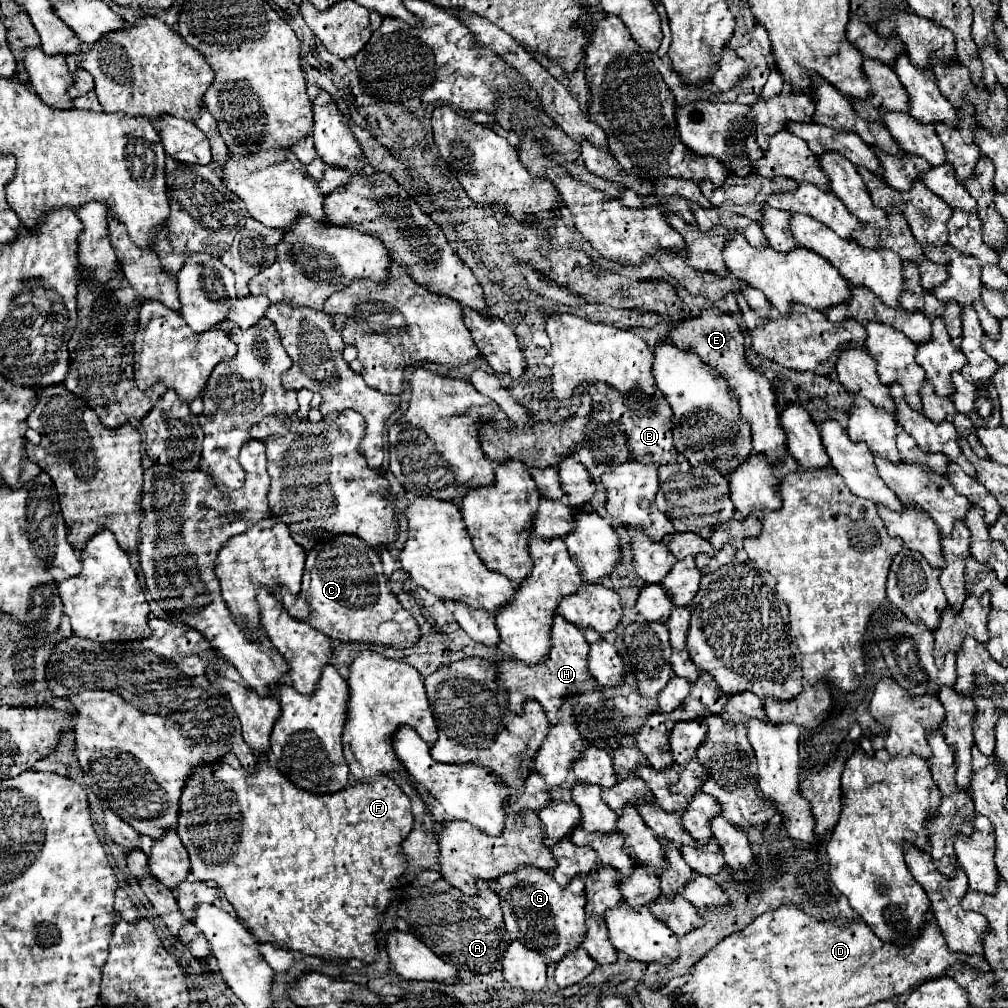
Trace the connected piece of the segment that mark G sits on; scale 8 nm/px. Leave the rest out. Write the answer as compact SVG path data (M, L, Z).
M522 867L516 873L504 875L496 883L500 885L504 923L512 939L540 953L550 963L562 961L568 953L582 945L586 925L586 897L582 877L574 877L568 887L560 887L548 871Z

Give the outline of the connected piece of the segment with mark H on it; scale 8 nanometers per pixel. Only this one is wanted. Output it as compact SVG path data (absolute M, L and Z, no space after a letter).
M556 615L554 617L554 627L552 627L552 649L546 661L540 665L526 665L520 661L500 661L498 663L498 683L508 691L508 703L514 713L522 713L524 701L534 699L538 701L550 723L556 725L556 711L560 709L560 703L564 703L566 697L570 695L580 695L580 693L592 693L600 691L602 687L592 679L588 673L588 641L584 639L584 631L578 629L576 625L568 623L564 617Z

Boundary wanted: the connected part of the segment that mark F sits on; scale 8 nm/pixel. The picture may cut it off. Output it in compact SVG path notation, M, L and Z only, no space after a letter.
M228 753L220 761L212 765L204 765L196 769L196 773L188 779L182 799L180 799L180 819L178 819L178 835L184 843L184 847L190 853L190 867L192 877L198 881L214 881L216 887L224 891L224 897L232 903L236 909L236 915L246 923L250 933L266 943L272 943L274 947L300 951L304 955L320 957L320 959L360 959L362 963L374 963L378 959L378 947L376 947L376 933L382 925L382 915L386 913L386 907L392 901L392 889L398 885L398 879L406 873L406 857L402 853L402 841L412 831L412 809L408 795L388 777L374 775L372 779L364 783L350 785L334 795L314 795L308 791L298 789L292 785L282 773L278 773L264 757L258 757L256 773L248 773L240 761Z

